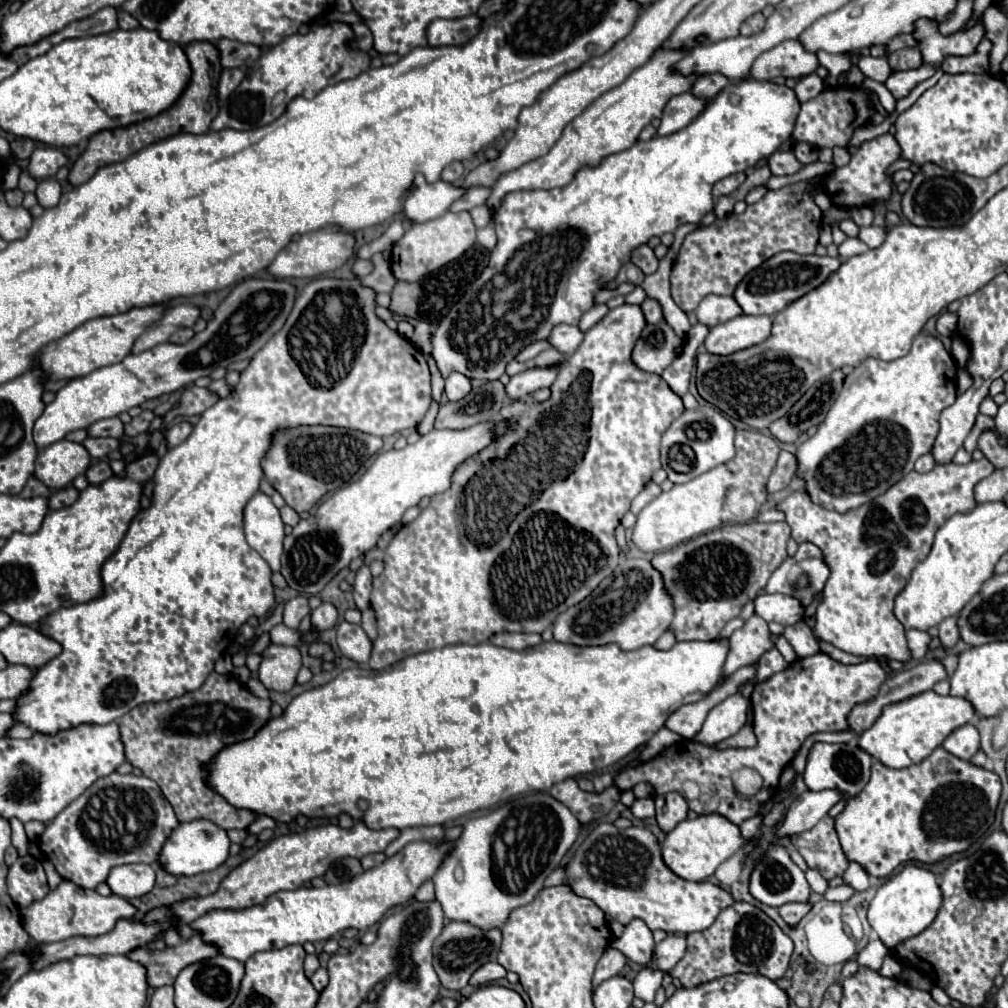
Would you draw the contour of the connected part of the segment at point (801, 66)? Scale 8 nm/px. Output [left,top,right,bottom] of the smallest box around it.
[751,39,817,81]

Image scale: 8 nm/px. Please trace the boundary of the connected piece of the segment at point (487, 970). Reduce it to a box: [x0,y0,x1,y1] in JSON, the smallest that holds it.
[471,963,505,987]

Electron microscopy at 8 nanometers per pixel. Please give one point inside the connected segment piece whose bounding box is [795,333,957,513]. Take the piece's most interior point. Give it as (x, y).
(887, 415)

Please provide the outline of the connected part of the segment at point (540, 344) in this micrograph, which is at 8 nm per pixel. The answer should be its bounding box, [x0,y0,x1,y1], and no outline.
[517,341,551,361]

